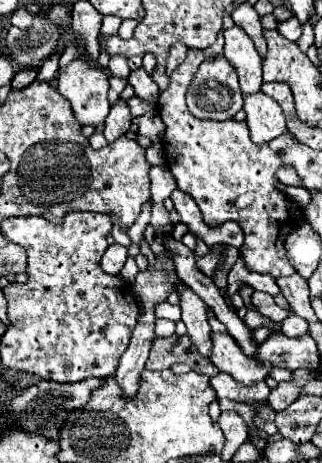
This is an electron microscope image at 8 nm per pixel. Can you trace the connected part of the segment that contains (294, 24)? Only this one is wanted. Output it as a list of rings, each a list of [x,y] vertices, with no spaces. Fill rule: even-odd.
[[[293,17],[291,19],[287,19],[287,21],[283,21],[283,23],[279,23],[279,27],[277,27],[277,31],[285,37],[285,39],[291,39],[291,41],[297,41],[299,37],[301,37],[301,25],[299,25],[299,21],[295,21]]]

